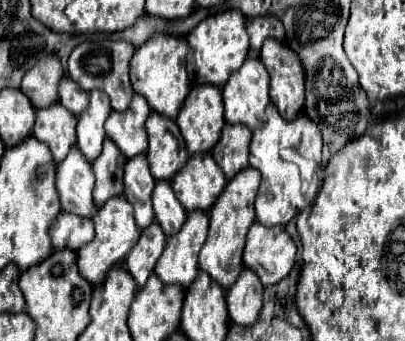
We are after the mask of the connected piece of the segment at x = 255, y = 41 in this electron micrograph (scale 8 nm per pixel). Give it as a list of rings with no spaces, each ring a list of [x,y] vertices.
[[[260,16],[246,24],[248,36],[250,36],[250,48],[254,52],[260,52],[262,42],[266,38],[274,38],[278,42],[284,40],[284,26],[276,16]]]

